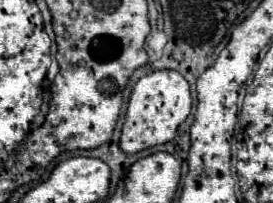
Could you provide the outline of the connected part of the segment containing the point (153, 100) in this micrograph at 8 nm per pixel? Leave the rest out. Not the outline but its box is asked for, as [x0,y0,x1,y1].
[119,69,192,154]

